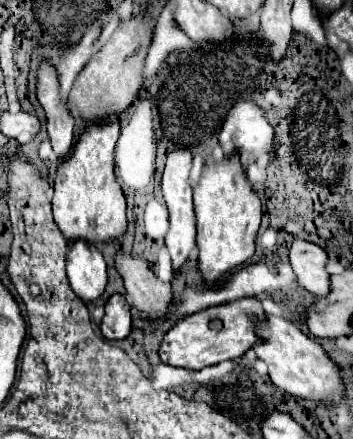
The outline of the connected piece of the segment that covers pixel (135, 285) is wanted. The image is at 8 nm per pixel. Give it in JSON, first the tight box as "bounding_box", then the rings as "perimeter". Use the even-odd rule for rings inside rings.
{"bounding_box":[114,253,172,317],"perimeter":[[[116,253],[114,263],[124,279],[126,293],[134,299],[136,311],[148,317],[164,317],[172,303],[170,283],[162,283],[142,257]]]}

